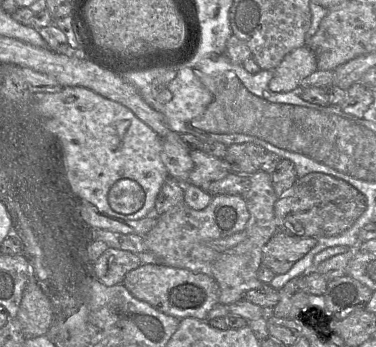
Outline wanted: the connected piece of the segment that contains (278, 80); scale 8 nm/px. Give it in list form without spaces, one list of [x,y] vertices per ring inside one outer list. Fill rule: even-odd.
[[[304,45],[290,52],[273,70],[269,88],[274,92],[299,90],[301,82],[317,70],[314,52]]]

